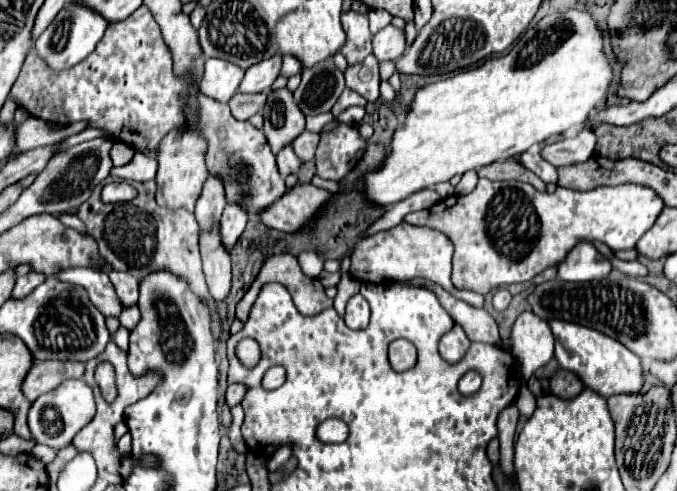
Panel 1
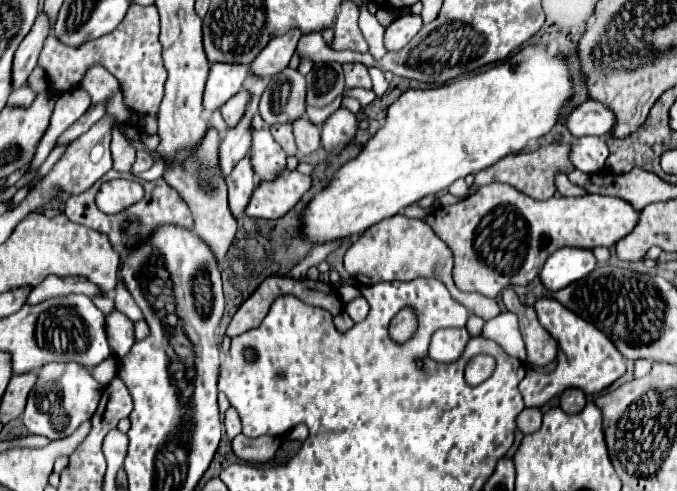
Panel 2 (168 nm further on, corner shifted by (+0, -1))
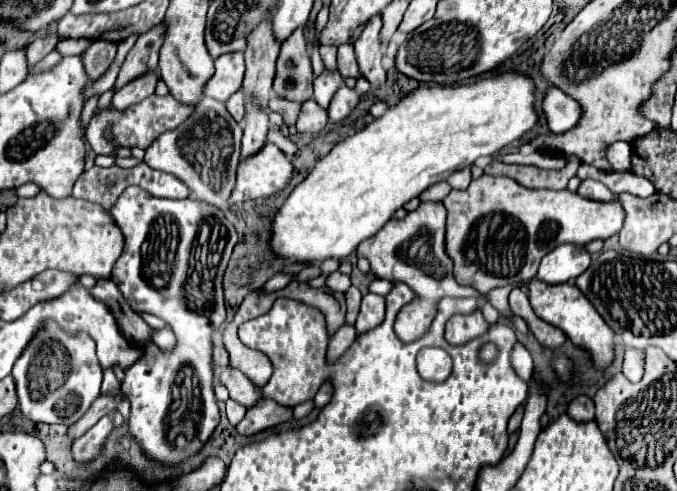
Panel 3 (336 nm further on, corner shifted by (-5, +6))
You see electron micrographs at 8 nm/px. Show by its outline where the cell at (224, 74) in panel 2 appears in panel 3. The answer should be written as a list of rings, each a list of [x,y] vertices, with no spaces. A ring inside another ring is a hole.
[[[228,53],[214,59],[216,73],[204,87],[204,95],[226,103],[240,87],[244,79],[244,55]]]

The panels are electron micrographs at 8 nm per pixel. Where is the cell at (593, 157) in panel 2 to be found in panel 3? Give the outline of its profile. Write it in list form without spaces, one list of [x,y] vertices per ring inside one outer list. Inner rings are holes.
[[[618,141],[616,145],[612,145],[612,149],[608,149],[608,161],[614,171],[630,171],[632,169],[630,157],[632,157],[632,147],[628,143]]]

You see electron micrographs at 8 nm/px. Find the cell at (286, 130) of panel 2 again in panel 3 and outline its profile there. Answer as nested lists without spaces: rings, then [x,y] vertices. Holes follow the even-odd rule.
[[[272,95],[272,97],[270,97],[268,107],[270,107],[272,111],[282,113],[286,125],[294,125],[294,123],[296,123],[296,117],[298,117],[298,113],[300,113],[300,103],[298,103],[298,101],[290,101],[290,99],[278,97],[278,95]]]

